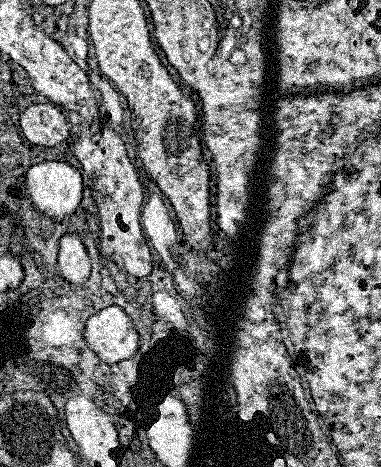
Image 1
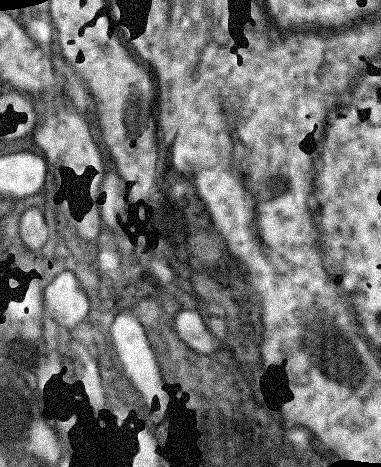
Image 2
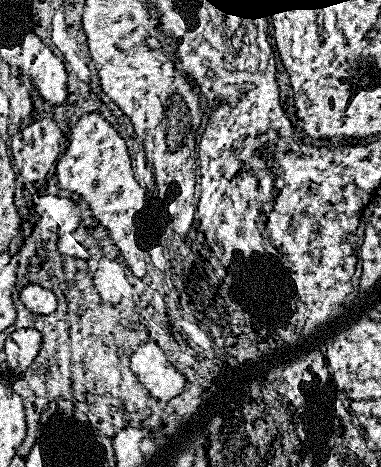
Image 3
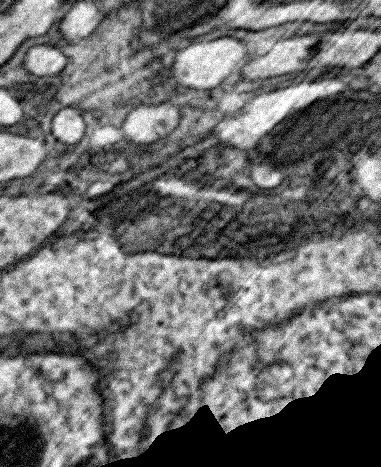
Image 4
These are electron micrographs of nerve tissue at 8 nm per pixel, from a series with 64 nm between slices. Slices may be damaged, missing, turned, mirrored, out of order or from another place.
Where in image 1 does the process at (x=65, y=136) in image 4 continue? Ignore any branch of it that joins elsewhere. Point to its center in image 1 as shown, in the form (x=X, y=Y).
(x=74, y=263)

